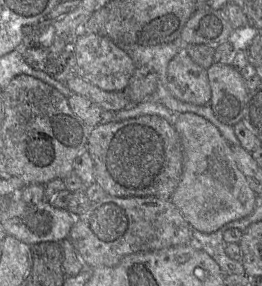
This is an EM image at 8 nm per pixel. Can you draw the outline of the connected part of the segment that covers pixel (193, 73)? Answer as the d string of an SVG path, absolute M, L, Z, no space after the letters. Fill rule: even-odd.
M184 49L177 52L168 64L167 88L183 102L210 104L211 88L207 70L196 64Z

